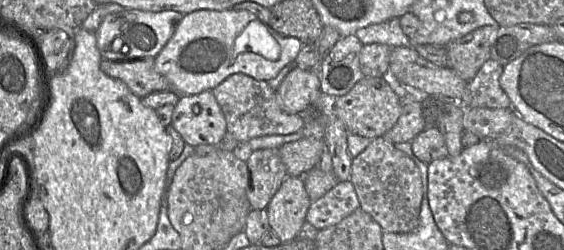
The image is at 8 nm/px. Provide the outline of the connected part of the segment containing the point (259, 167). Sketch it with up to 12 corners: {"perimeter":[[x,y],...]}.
{"perimeter":[[278,148],[246,163],[251,208],[266,210],[289,173]]}

